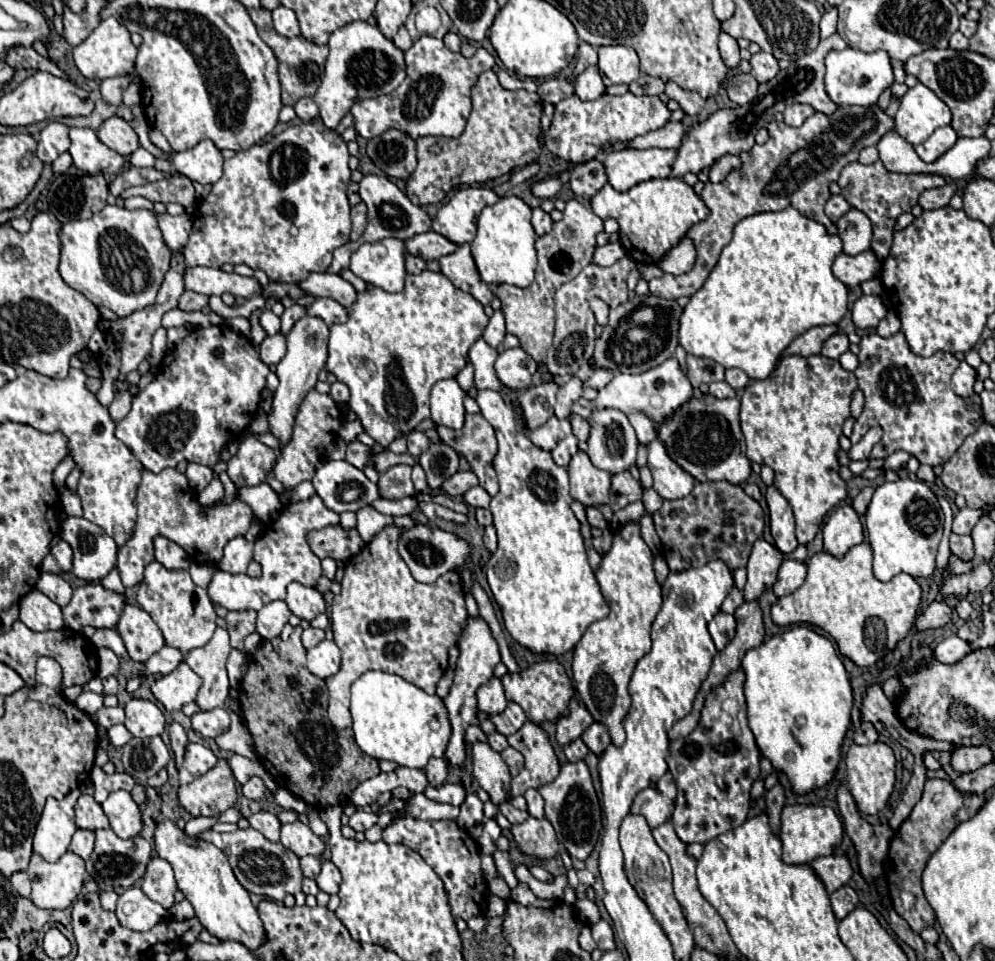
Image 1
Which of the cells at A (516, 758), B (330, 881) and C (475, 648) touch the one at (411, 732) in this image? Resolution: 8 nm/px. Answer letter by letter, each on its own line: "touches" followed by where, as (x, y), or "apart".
A: apart
B: apart
C: touches (449, 723)

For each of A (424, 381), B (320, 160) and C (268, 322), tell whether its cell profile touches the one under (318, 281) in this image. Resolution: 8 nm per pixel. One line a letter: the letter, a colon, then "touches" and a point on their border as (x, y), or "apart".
A: touches (354, 301)
B: touches (310, 273)
C: apart

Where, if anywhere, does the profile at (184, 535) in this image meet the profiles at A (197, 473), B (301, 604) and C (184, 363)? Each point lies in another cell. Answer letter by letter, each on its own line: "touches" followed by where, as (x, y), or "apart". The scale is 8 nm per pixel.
A: touches (189, 484)
B: apart
C: touches (158, 472)

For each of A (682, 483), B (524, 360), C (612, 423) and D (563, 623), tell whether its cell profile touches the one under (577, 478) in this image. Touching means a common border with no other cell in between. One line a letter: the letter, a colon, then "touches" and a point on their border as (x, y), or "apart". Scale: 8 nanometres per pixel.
A: apart
B: apart
C: touches (596, 466)
D: touches (568, 484)

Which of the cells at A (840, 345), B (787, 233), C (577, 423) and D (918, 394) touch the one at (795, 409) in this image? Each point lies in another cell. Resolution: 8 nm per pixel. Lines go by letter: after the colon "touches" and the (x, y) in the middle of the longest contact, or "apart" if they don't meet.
A: touches (828, 357)
B: touches (767, 376)
C: apart
D: touches (855, 379)

